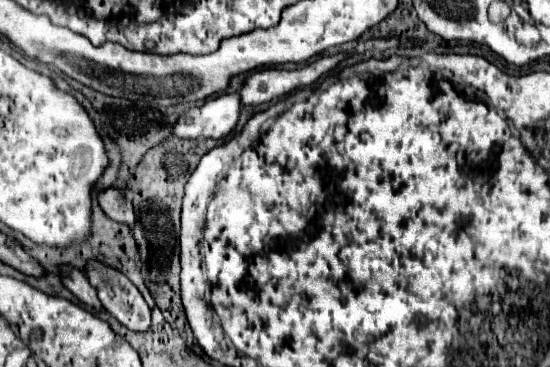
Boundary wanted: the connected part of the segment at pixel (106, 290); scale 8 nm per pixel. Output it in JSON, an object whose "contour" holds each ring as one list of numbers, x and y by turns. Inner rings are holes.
{"contour":[[90,260,86,264,86,276,90,276,90,284,98,288,98,298,104,308,118,318,120,324,134,332,150,330,150,306,122,272]]}

